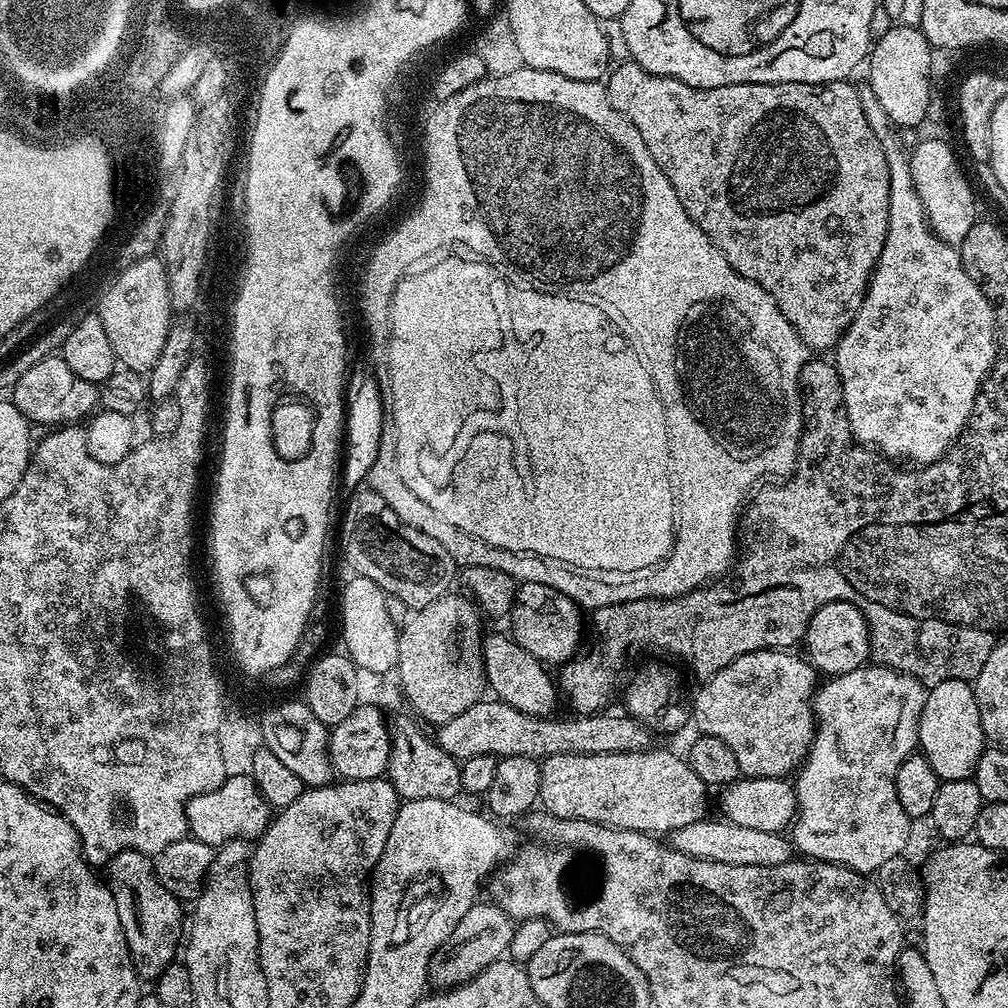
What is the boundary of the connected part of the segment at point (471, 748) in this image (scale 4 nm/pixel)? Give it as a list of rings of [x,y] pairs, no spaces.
[[[482,698],[470,710],[450,718],[450,722],[439,725],[435,729],[434,739],[446,754],[450,754],[457,762],[463,762],[479,756],[529,756],[543,761],[546,756],[554,754],[606,754],[607,752],[640,752],[653,743],[653,733],[633,716],[604,716],[608,714],[580,714],[576,720],[556,720],[542,716],[527,716],[524,712],[514,710],[514,706],[503,704],[495,698]]]

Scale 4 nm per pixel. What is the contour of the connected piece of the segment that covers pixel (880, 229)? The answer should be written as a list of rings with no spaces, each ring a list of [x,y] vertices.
[[[627,62],[611,69],[606,76],[608,101],[614,110],[618,110],[642,134],[642,142],[646,142],[646,150],[658,162],[662,174],[674,186],[678,194],[678,202],[690,214],[690,218],[710,238],[714,246],[730,262],[730,266],[742,278],[750,278],[762,290],[766,290],[776,303],[780,305],[782,314],[798,330],[809,349],[820,352],[835,349],[850,322],[858,314],[872,280],[872,271],[876,268],[878,258],[882,254],[882,246],[886,246],[886,230],[890,218],[890,166],[886,166],[886,154],[874,138],[874,130],[870,130],[870,122],[866,122],[866,113],[862,110],[862,98],[858,98],[858,87],[848,80],[835,80],[829,84],[735,84],[734,86],[718,86],[717,88],[695,88],[686,86],[686,82],[678,82],[678,78],[669,76],[651,76],[641,64]]]

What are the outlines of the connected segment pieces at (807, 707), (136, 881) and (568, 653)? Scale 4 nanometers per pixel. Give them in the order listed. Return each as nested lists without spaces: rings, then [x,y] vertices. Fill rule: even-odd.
[[[759,648],[757,652],[742,654],[734,662],[730,662],[730,666],[726,666],[718,674],[714,674],[714,678],[701,683],[699,685],[700,693],[697,694],[696,701],[694,699],[691,701],[690,720],[693,725],[696,723],[697,729],[695,731],[706,736],[722,738],[722,742],[726,742],[726,746],[730,746],[730,750],[734,750],[734,758],[738,758],[741,777],[788,778],[799,769],[805,758],[808,757],[812,739],[816,736],[816,714],[813,700],[818,687],[818,673],[803,655],[800,655],[800,657],[795,656],[796,654],[792,650],[777,650],[774,648]]]
[[[119,852],[117,856],[109,860],[106,865],[106,883],[108,889],[112,892],[114,906],[118,906],[118,918],[122,930],[126,934],[126,946],[132,955],[132,965],[136,968],[136,975],[141,981],[154,982],[166,970],[166,966],[174,963],[178,956],[178,949],[182,944],[182,928],[180,932],[180,923],[185,923],[186,916],[180,913],[182,908],[181,901],[177,900],[166,886],[162,886],[160,879],[156,877],[156,869],[153,861],[141,852]]]
[[[530,582],[520,584],[516,590],[516,603],[510,615],[512,639],[522,646],[534,658],[538,658],[545,665],[563,666],[577,655],[576,647],[580,644],[580,635],[586,632],[586,620],[582,617],[582,609],[575,601],[564,596],[545,584]]]

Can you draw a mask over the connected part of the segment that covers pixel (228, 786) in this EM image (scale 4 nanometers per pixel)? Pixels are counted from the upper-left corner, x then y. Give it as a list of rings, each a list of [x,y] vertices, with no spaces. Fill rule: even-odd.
[[[229,775],[214,790],[190,798],[186,806],[186,818],[191,839],[206,842],[215,850],[230,840],[255,841],[272,823],[274,812],[262,798],[251,775]]]

